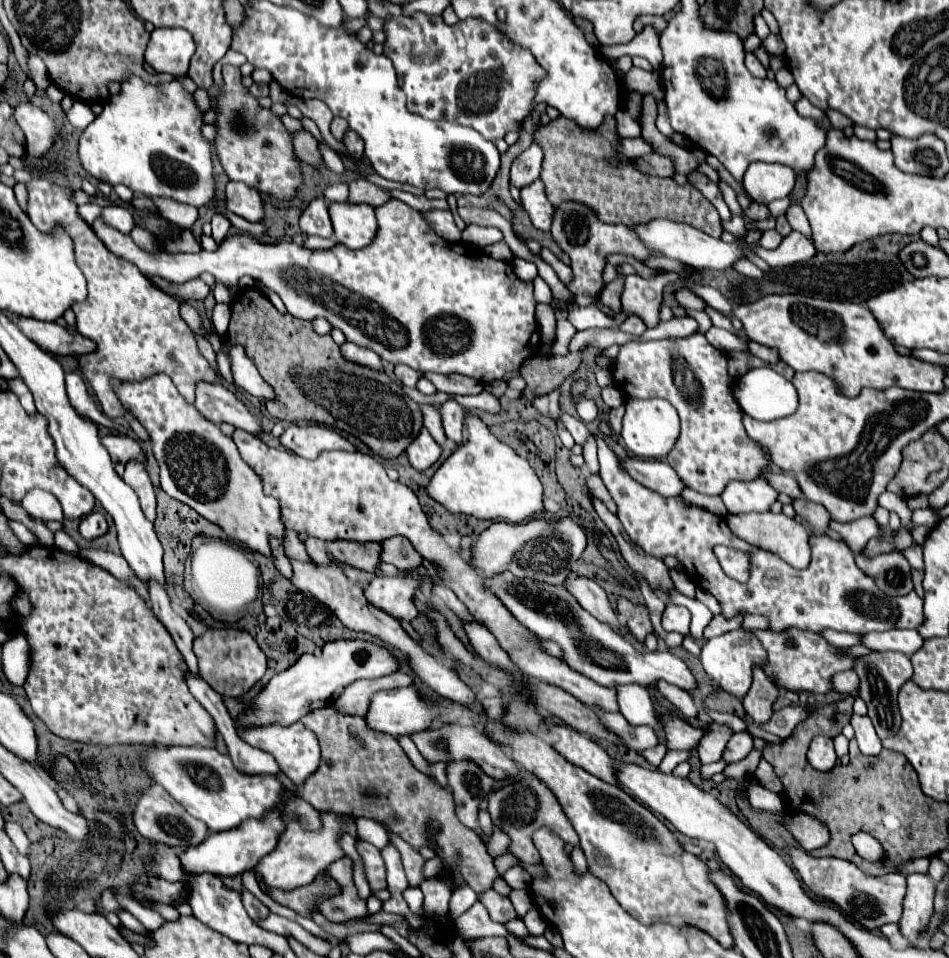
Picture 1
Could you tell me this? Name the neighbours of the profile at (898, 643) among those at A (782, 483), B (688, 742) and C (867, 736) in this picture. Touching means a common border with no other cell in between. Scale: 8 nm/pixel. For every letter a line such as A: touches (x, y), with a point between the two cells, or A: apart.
A: apart
B: apart
C: apart

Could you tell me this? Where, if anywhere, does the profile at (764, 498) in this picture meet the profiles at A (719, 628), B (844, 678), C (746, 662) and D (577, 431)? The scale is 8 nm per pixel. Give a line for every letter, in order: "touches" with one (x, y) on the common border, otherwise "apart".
A: apart
B: apart
C: apart
D: apart

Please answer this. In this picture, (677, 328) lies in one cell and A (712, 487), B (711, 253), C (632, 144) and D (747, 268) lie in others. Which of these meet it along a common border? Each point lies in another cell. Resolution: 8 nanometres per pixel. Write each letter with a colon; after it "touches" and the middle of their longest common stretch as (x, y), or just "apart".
A: touches (664, 338)
B: apart
C: apart
D: apart

